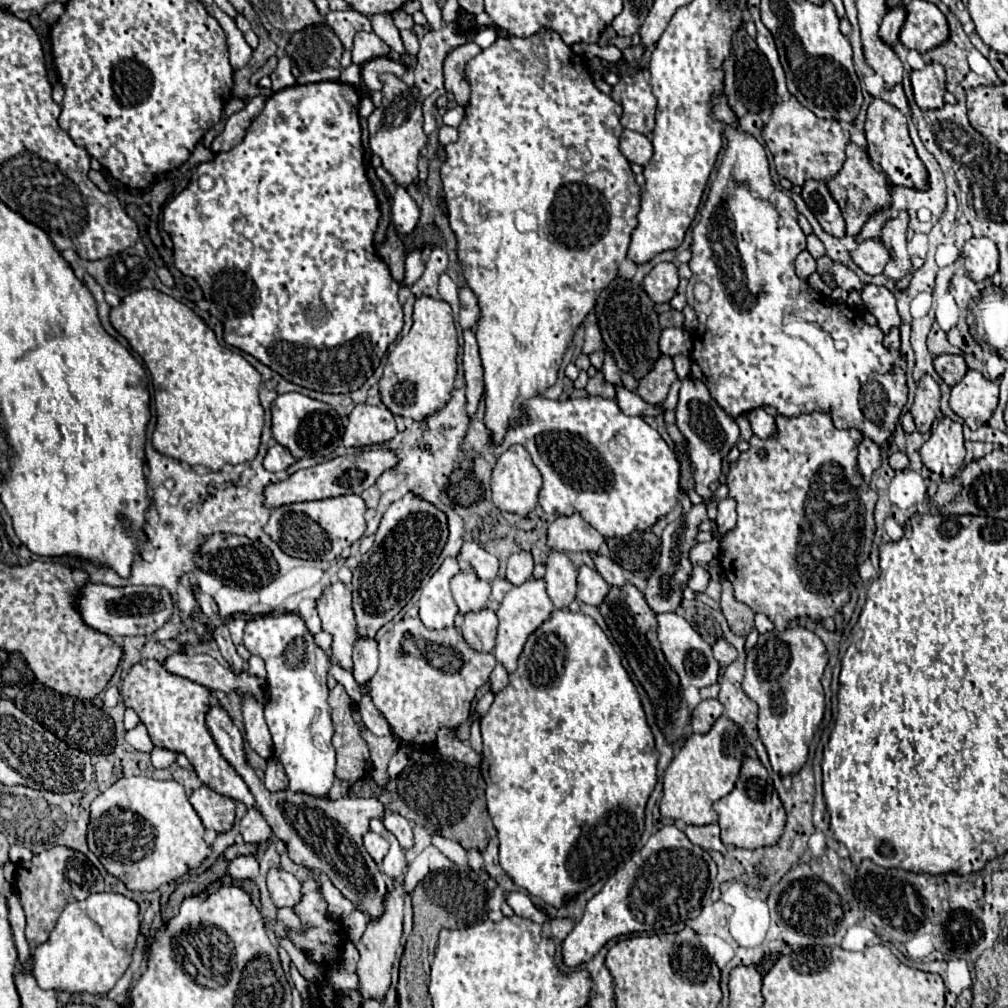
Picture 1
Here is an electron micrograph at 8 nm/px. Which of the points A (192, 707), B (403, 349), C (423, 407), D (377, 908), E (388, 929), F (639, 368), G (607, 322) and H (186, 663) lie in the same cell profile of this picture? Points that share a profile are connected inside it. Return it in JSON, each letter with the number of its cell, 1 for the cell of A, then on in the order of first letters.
{"A":1,"B":2,"C":2,"D":3,"E":4,"F":5,"G":5,"H":6}

